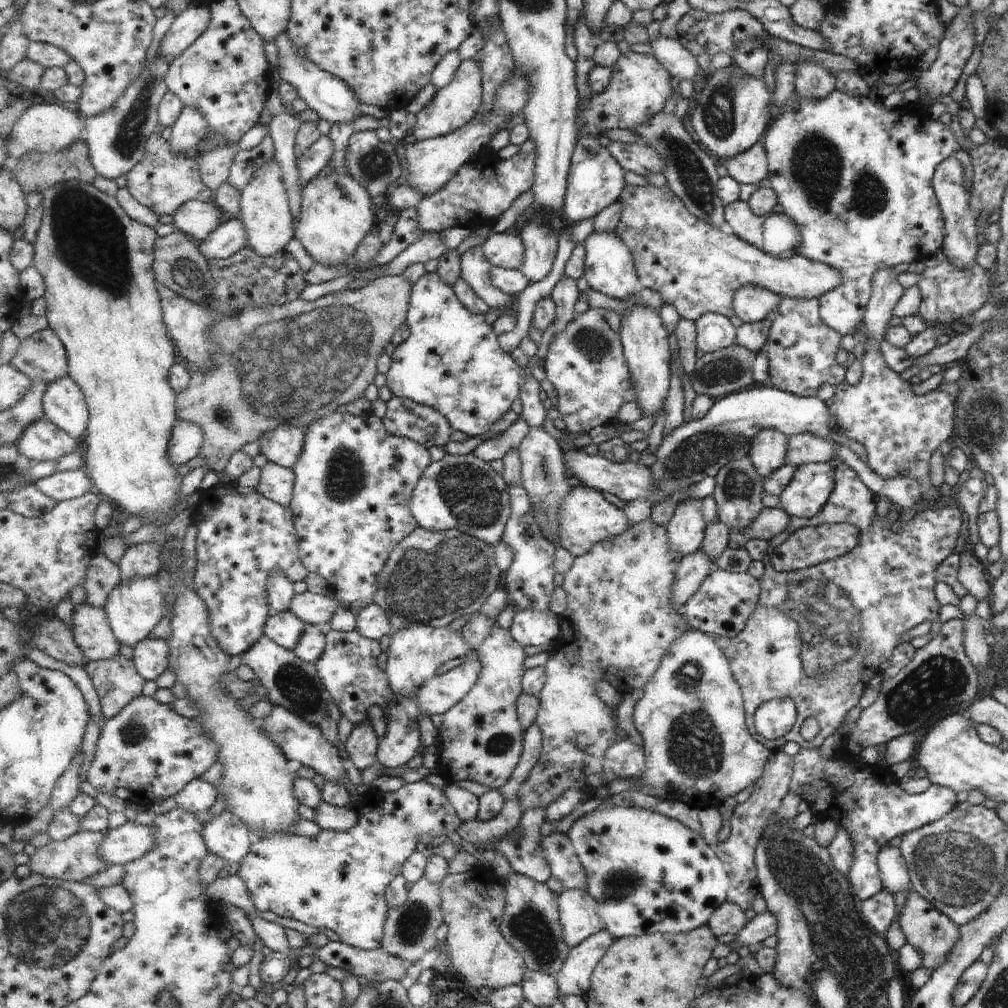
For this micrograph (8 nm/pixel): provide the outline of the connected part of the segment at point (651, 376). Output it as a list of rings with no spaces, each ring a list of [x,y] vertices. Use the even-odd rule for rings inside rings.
[[[635,305],[622,316],[620,328],[622,345],[624,346],[627,362],[634,376],[636,395],[644,410],[645,416],[657,416],[657,412],[664,408],[671,388],[672,353],[669,348],[668,328],[662,321],[660,311],[644,305]]]

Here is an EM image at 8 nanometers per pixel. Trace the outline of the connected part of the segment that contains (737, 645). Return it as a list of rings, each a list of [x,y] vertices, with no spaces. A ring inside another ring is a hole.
[[[840,461],[832,462],[832,472],[834,477],[833,489],[831,490],[829,500],[827,500],[827,503],[825,506],[823,506],[822,510],[819,510],[819,514],[815,514],[813,518],[809,518],[807,520],[803,518],[790,519],[789,524],[787,524],[787,528],[785,528],[781,534],[777,534],[777,536],[767,541],[767,548],[765,548],[765,552],[763,552],[766,558],[765,560],[760,561],[761,564],[763,564],[763,574],[761,574],[758,579],[759,608],[753,612],[753,616],[751,616],[751,622],[747,624],[746,630],[743,630],[742,634],[739,634],[739,636],[734,638],[715,637],[715,642],[717,642],[719,646],[721,646],[721,650],[727,654],[729,663],[731,664],[731,669],[735,674],[735,679],[738,680],[738,684],[742,687],[742,694],[744,702],[746,703],[746,724],[750,730],[750,734],[753,735],[755,739],[760,740],[766,750],[771,752],[778,751],[780,747],[789,741],[793,741],[795,744],[799,745],[799,749],[819,748],[822,745],[824,738],[831,735],[838,727],[840,727],[845,715],[848,714],[848,711],[854,706],[858,705],[859,698],[868,686],[869,680],[873,676],[880,673],[878,668],[879,664],[885,660],[888,660],[889,656],[891,656],[891,652],[893,652],[893,648],[898,646],[901,634],[905,634],[907,630],[917,626],[921,622],[931,622],[938,619],[940,605],[933,594],[934,584],[937,582],[937,579],[935,578],[935,568],[937,568],[939,564],[942,564],[943,560],[945,560],[949,554],[953,553],[954,548],[956,548],[956,542],[959,540],[959,530],[962,523],[961,511],[955,503],[948,507],[939,507],[936,509],[923,508],[921,512],[917,512],[917,514],[915,514],[915,516],[913,516],[909,522],[905,522],[905,524],[899,524],[899,522],[895,521],[892,525],[887,524],[887,526],[885,526],[885,517],[875,518],[875,495],[873,495],[872,492],[870,492],[861,483],[861,480],[859,480],[859,478],[856,476],[856,473],[849,468],[849,466],[846,466]],[[827,523],[848,523],[853,524],[855,528],[859,528],[859,540],[857,540],[857,544],[855,544],[855,548],[853,548],[851,552],[847,552],[847,554],[843,554],[843,556],[839,556],[839,558],[827,560],[827,562],[821,562],[821,564],[817,564],[817,566],[803,568],[803,570],[783,572],[775,571],[774,568],[770,566],[769,557],[771,552],[773,552],[773,550],[775,550],[775,548],[779,546],[781,542],[785,542],[792,532],[797,532],[799,528],[805,528],[805,526],[811,526],[811,528],[813,528],[813,526],[819,526],[821,524]],[[805,578],[811,578],[811,610],[785,610],[785,602],[787,600],[787,584],[789,584],[789,582],[791,582],[791,584],[795,584],[795,582],[799,582],[799,580],[805,580]],[[801,640],[803,640],[803,642],[807,642],[807,646],[803,646],[803,654],[799,654],[799,644],[801,644]],[[775,698],[789,698],[789,700],[795,704],[797,718],[795,718],[795,724],[793,724],[793,728],[791,728],[791,730],[789,730],[789,732],[787,732],[787,734],[785,734],[782,738],[777,738],[775,741],[762,740],[759,737],[759,732],[757,731],[755,725],[755,714],[763,702]],[[806,718],[813,718],[813,720],[817,722],[819,728],[817,734],[808,741],[803,740],[799,734],[800,726]]]

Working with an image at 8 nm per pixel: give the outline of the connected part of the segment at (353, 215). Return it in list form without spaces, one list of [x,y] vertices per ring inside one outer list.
[[[328,169],[308,182],[302,194],[302,215],[296,225],[295,238],[299,239],[306,251],[314,256],[320,263],[329,266],[346,265],[348,258],[355,256],[363,239],[372,231],[376,230],[381,213],[373,208],[372,198],[365,186],[347,173],[340,173]]]

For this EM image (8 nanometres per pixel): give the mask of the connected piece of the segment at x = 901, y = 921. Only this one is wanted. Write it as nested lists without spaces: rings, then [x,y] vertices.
[[[909,890],[906,895],[904,905],[898,916],[898,924],[906,942],[920,952],[922,967],[930,970],[930,972],[945,960],[949,949],[958,939],[958,926],[944,914],[935,910],[913,890]]]

